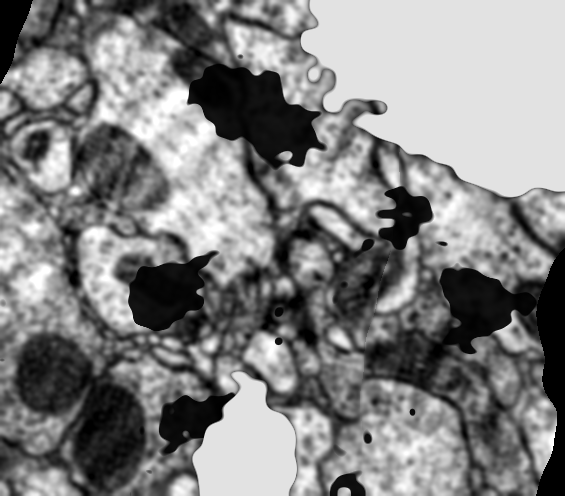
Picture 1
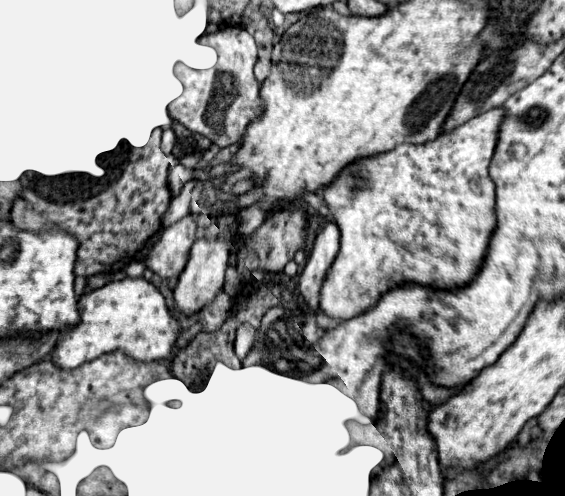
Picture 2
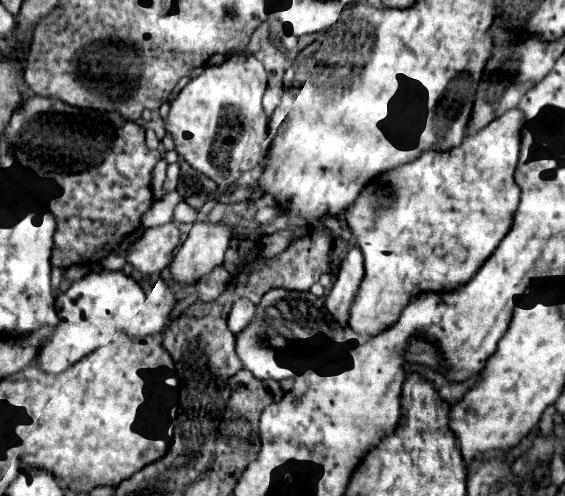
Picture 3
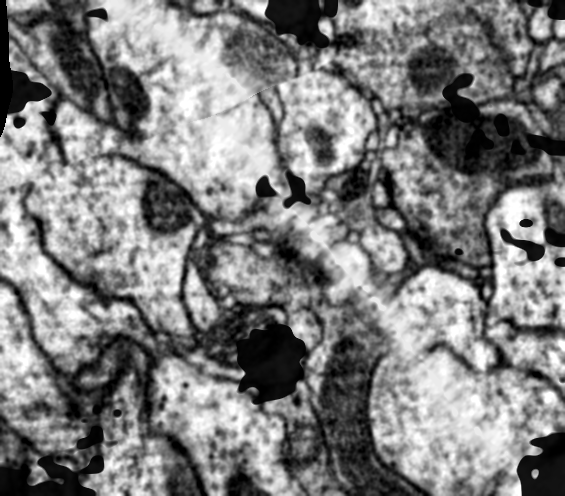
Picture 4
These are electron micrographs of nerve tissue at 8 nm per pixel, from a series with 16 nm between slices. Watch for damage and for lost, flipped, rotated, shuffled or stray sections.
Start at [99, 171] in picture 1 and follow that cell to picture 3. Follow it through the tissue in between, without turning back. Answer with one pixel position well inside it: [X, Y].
[375, 90]

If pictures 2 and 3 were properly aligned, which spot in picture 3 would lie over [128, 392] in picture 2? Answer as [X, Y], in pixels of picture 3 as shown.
[125, 371]

